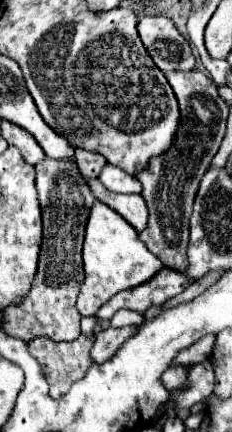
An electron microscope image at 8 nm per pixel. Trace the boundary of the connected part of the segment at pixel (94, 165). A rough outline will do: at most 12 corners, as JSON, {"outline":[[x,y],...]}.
{"outline":[[75,150],[85,178],[97,178],[107,160],[101,154]]}

